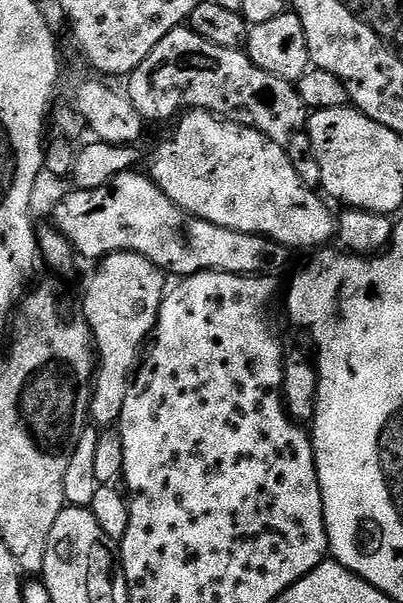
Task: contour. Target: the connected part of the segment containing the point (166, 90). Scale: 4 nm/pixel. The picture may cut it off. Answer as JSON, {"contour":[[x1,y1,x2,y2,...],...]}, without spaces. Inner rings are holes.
{"contour":[[191,26,175,27,127,76,126,94,141,120,156,123,159,119,175,120,181,113,189,111,211,111,213,116,227,119,230,123,237,123,243,127,254,129,262,133,270,141,282,145,284,152,290,157,294,169,298,169,298,177,307,187,320,187,320,170,318,161,313,159,308,146,308,116,309,108,304,106,297,84,288,83,282,77,274,77,274,73,266,73,254,65,254,61,243,50,226,49,213,43,208,43,206,37,192,31]]}

